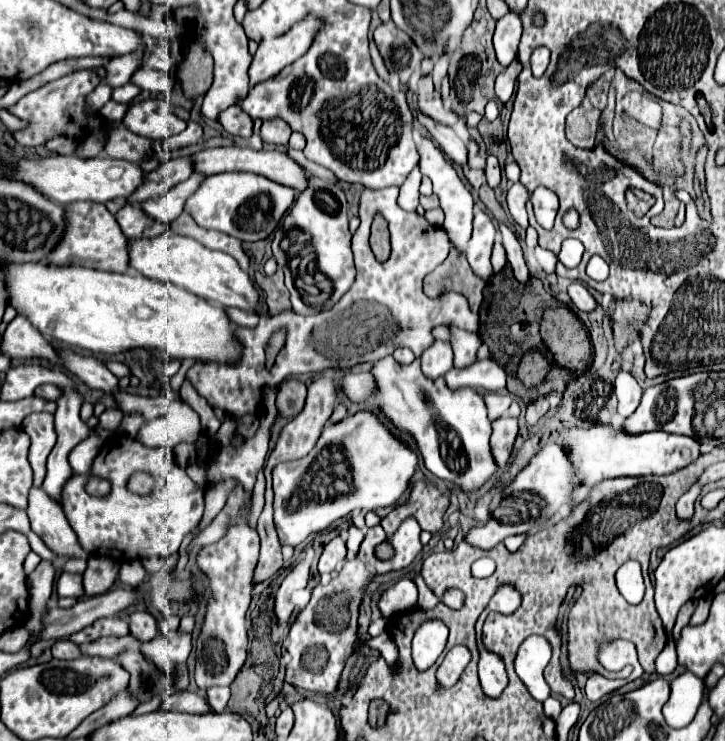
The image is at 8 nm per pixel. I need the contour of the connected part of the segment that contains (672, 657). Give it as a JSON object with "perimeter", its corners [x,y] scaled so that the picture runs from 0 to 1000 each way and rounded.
{"perimeter":[[[923,861],[920,864],[920,872],[912,877],[912,883],[906,885],[903,891],[903,904],[906,910],[917,912],[917,910],[926,910],[934,899],[934,883],[931,883],[931,866]]]}

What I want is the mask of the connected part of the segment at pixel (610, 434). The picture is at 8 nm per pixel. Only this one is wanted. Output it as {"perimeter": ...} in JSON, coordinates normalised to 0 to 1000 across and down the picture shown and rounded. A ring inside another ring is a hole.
{"perimeter":[[[846,572],[815,575],[812,580],[782,578],[771,586],[768,596],[785,613],[801,656],[818,656],[829,648],[854,645],[854,642],[926,640],[931,634],[945,632],[964,615],[964,596],[959,591],[923,586],[914,580],[887,583],[887,586],[865,586],[857,575],[846,575]]]}

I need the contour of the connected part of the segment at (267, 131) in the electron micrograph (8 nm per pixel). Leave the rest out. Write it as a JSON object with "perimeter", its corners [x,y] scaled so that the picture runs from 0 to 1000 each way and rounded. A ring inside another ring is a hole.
{"perimeter":[[[388,159],[366,162],[360,170],[360,189],[368,194],[393,197],[399,192],[399,184],[401,184],[401,173]]]}

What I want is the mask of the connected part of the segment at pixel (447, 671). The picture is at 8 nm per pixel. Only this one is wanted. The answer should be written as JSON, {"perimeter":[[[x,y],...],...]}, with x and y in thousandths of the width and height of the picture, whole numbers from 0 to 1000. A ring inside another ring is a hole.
{"perimeter":[[[628,872],[628,874],[622,874],[622,877],[617,880],[617,885],[611,888],[606,904],[603,904],[603,918],[606,918],[606,923],[608,923],[611,928],[625,926],[625,923],[633,918],[636,907],[641,904],[641,899],[647,896],[647,891],[650,891],[650,883],[647,883],[647,877],[644,877],[641,872]]]}

